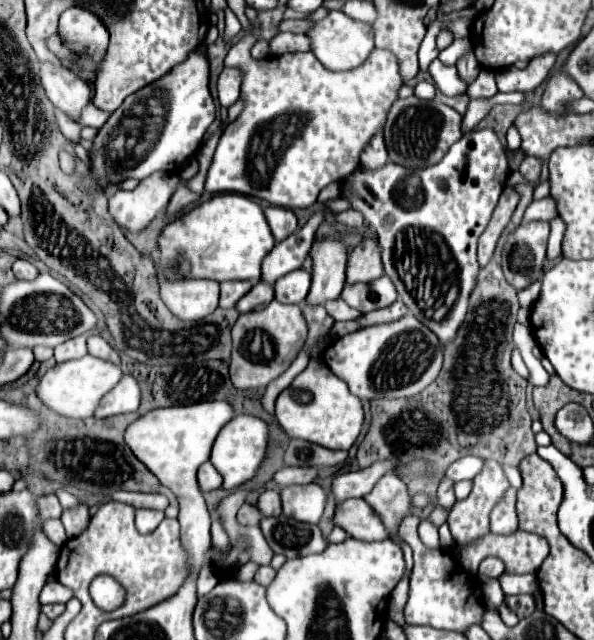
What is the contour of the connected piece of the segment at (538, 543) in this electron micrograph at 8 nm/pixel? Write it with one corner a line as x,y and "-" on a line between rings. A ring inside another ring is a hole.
518,530
510,536
496,536
490,532
486,538
474,542
470,550
460,550
458,562
464,570
476,575
480,562
488,554
506,560
506,572
534,574
550,554
550,548
544,548
544,538
532,532

